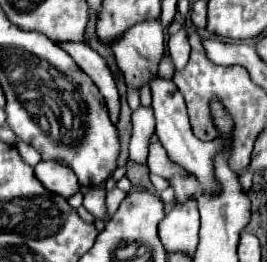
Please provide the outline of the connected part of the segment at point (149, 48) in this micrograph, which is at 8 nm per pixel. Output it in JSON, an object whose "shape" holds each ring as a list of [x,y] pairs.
{"shape":[[[160,17],[132,25],[110,47],[126,83],[138,89],[152,79],[164,55],[164,27]]]}

